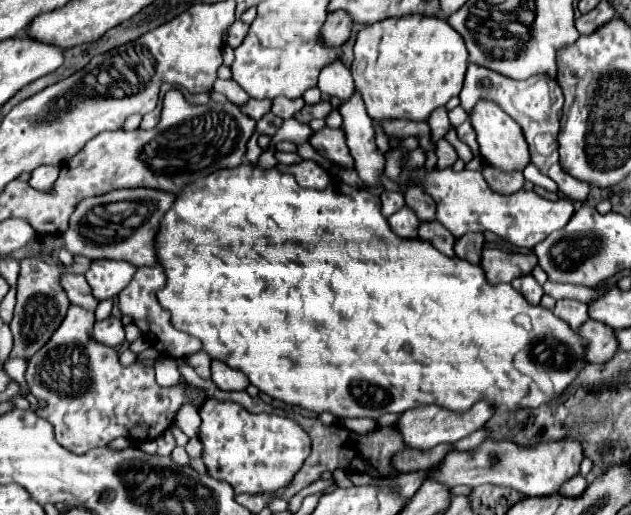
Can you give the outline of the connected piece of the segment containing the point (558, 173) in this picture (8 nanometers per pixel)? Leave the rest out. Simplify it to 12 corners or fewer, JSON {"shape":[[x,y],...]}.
{"shape":[[468,64],[460,106],[490,100],[516,120],[532,164],[570,200],[590,184],[558,156],[562,90],[548,74],[514,80]]}

